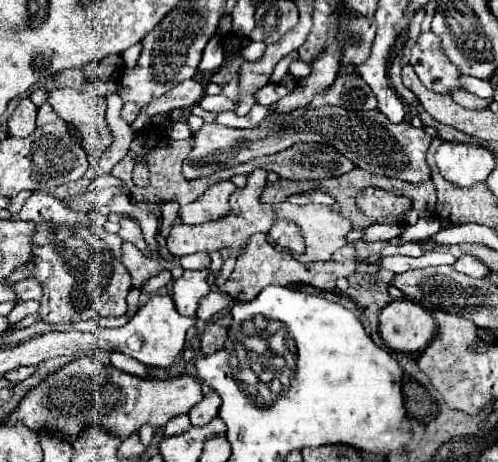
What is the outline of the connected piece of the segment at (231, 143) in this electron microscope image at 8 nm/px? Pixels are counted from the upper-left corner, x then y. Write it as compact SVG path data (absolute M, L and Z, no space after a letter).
M319 107L319 109L297 109L289 115L269 113L263 123L255 129L233 129L217 123L205 123L193 135L193 149L183 163L185 179L197 179L213 175L223 167L247 163L255 157L279 153L299 141L317 141L333 145L357 167L367 169L375 175L387 175L409 183L419 183L431 177L425 163L425 151L431 141L423 141L423 129L413 127L407 121L391 123L381 111L347 111L343 107Z

